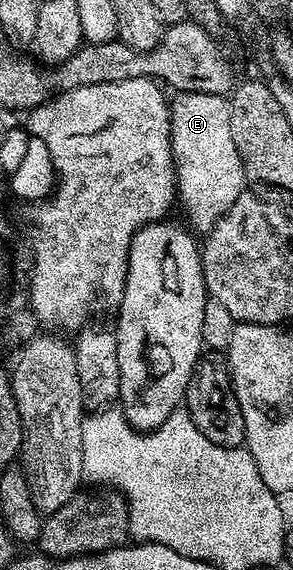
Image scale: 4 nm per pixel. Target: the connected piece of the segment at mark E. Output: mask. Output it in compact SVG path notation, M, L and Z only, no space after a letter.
M179 91L174 97L170 102L169 118L177 199L179 205L184 206L191 227L198 232L207 232L230 210L231 204L243 194L248 182L244 161L231 135L232 104L225 95L220 94Z

